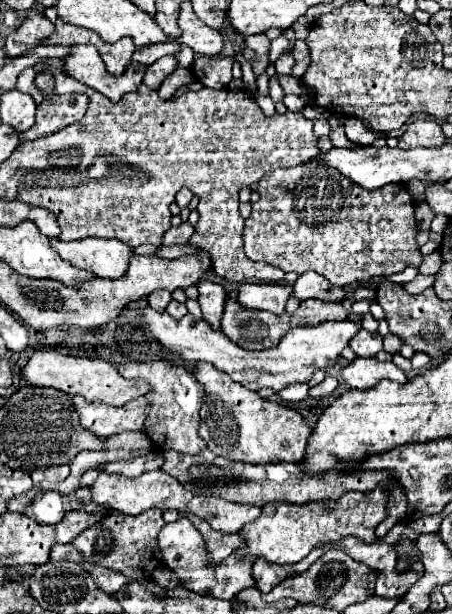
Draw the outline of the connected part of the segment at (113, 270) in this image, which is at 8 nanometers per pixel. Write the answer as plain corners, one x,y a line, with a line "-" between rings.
51,237
51,243
63,261
77,269
91,271
101,279
121,277
131,255
131,247
117,239
83,237
75,241
61,241
59,237

